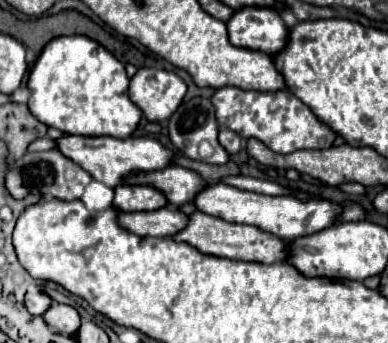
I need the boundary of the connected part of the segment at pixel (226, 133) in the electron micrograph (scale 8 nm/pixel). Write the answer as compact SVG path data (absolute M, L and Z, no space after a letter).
M219 129L219 143L229 155L233 155L241 149L241 137L231 129Z

